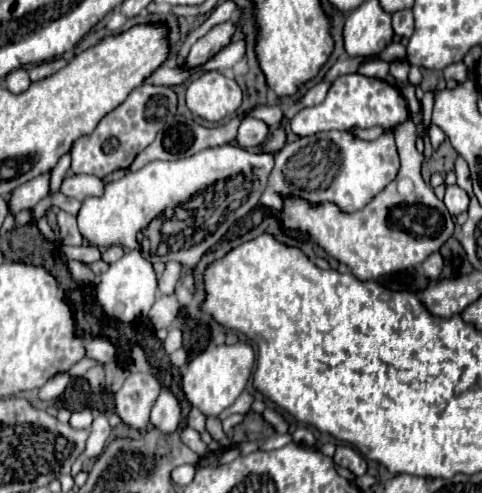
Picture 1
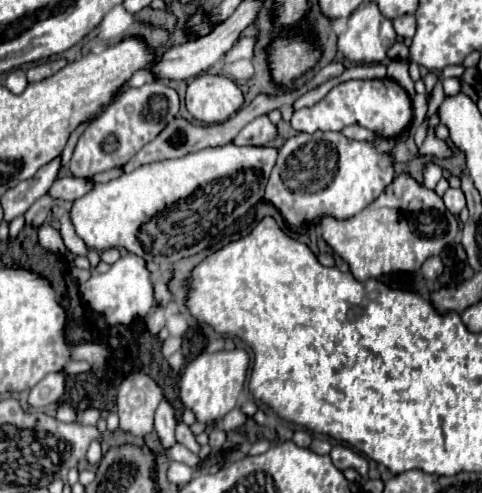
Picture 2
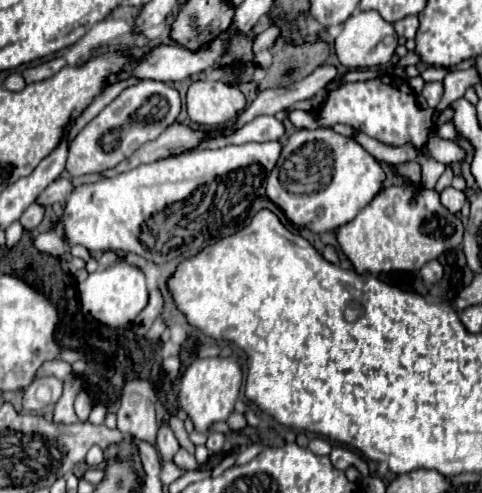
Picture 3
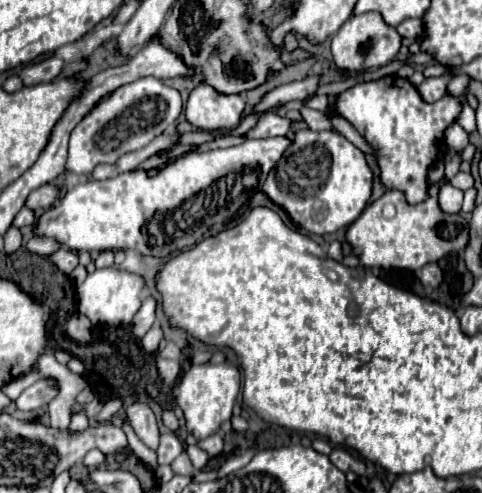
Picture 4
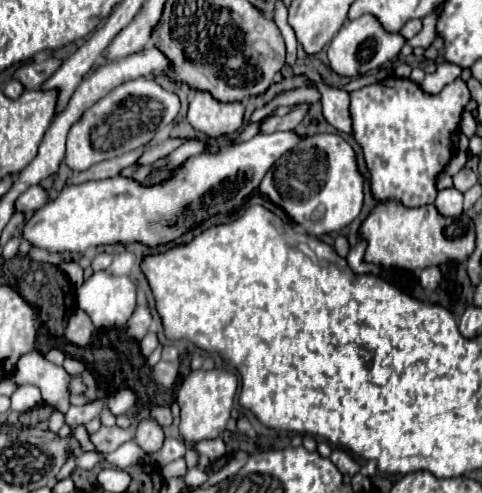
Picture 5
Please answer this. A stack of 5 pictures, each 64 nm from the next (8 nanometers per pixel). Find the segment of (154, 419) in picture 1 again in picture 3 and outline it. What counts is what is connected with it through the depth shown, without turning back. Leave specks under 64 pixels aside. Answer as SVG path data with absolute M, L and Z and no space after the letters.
M168 420L160 424L156 444L158 444L158 450L160 450L160 454L162 454L164 460L172 460L172 456L174 456L176 450L180 448L180 444L178 444L178 440L176 440L170 424L168 424Z

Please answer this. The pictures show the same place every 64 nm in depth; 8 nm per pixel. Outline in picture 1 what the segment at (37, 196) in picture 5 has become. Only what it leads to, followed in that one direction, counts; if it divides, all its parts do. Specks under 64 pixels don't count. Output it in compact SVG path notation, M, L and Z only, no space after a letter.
M68 176L64 178L60 192L70 198L84 200L88 196L100 196L104 188L106 188L106 182L98 176Z

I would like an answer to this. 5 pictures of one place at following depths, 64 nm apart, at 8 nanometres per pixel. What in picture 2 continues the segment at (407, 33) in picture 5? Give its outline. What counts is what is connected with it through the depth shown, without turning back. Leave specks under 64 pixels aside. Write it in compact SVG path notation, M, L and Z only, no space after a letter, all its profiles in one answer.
M404 14L404 16L398 16L392 20L394 24L394 30L400 38L412 38L414 32L416 32L416 20L414 20L414 14Z

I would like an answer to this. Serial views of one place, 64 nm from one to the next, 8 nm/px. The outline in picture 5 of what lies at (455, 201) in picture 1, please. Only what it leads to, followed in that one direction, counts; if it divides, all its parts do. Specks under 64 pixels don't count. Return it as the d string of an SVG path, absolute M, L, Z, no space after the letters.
M456 188L440 190L434 206L442 216L458 216L462 212L462 192L458 192Z

